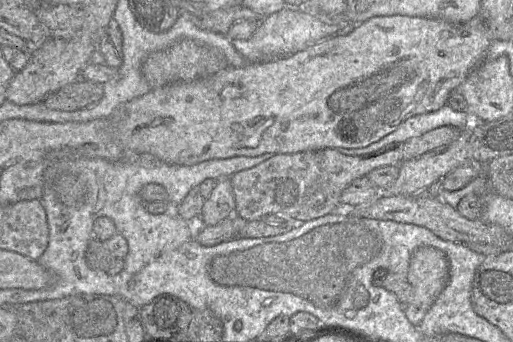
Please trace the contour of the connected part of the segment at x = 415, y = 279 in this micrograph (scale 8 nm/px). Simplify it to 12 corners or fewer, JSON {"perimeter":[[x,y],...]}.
{"perimeter":[[417,248],[404,313],[418,326],[447,283],[444,252]]}

